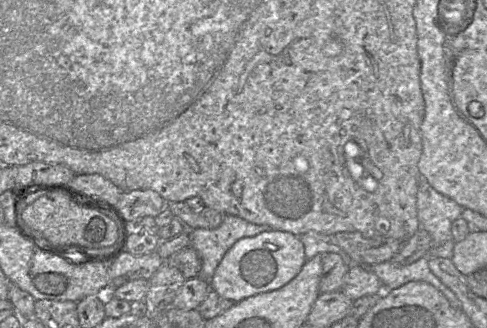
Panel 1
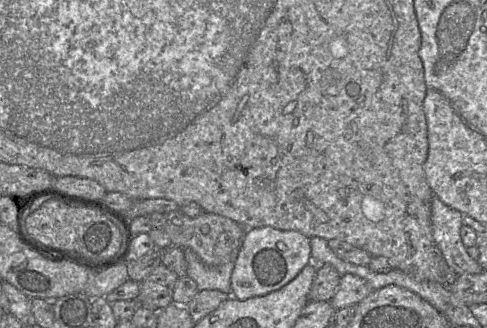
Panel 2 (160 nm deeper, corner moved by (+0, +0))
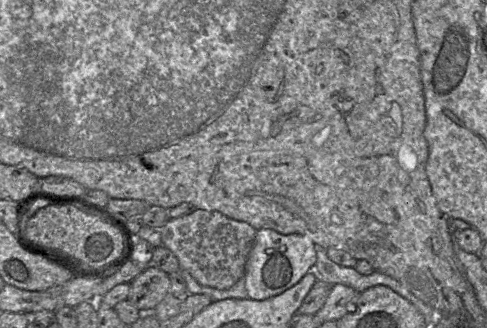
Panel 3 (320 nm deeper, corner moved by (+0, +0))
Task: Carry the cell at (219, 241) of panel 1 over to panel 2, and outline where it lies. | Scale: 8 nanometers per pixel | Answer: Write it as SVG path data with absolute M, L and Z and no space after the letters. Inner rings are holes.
M183 248L187 261L187 276L193 279L199 291L218 290L231 295L231 275L238 256L234 250L227 263L210 266L202 262L198 255L189 248Z

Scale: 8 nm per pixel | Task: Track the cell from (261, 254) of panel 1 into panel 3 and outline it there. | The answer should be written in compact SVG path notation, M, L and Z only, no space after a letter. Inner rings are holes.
M272 229L257 230L244 275L248 298L264 300L278 295L294 286L308 271L314 271L316 263L314 245L314 242L304 235L283 235Z

